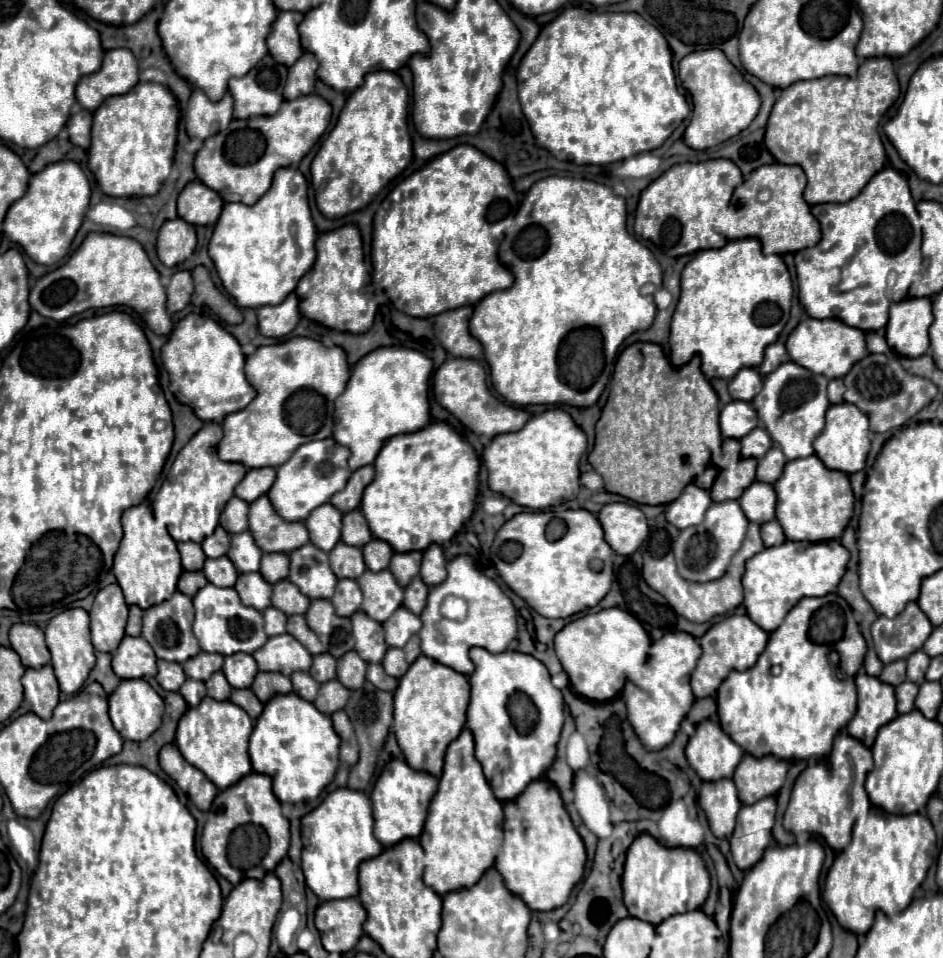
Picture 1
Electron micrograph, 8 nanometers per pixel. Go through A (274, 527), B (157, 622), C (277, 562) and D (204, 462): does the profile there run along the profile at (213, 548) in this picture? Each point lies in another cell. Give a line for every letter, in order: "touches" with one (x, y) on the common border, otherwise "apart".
A: apart
B: apart
C: apart
D: touches (211, 533)

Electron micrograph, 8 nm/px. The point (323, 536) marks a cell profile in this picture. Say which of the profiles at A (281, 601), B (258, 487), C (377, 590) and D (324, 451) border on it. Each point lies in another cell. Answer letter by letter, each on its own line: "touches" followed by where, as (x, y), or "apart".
A: apart
B: apart
C: apart
D: touches (316, 507)

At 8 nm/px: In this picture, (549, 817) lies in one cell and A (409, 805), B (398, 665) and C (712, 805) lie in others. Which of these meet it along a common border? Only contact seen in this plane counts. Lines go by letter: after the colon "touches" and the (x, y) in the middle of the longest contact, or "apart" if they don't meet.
A: apart
B: apart
C: apart

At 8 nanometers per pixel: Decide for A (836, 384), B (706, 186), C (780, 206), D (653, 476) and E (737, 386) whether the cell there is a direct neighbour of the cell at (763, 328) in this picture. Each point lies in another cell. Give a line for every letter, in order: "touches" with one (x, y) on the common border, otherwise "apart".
A: apart
B: touches (711, 247)
C: touches (761, 246)
D: touches (688, 361)
E: touches (740, 369)

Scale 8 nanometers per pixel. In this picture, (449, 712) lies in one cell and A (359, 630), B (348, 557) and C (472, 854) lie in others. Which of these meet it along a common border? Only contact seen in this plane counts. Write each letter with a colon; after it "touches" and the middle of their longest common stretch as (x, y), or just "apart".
A: apart
B: apart
C: touches (445, 751)

